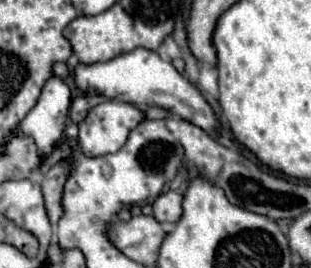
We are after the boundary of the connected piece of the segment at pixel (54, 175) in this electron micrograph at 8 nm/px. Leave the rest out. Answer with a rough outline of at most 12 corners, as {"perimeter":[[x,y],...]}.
{"perimeter":[[67,161],[51,167],[41,191],[51,225],[57,225],[63,207],[61,195]]}

